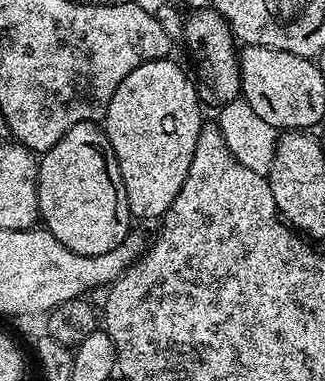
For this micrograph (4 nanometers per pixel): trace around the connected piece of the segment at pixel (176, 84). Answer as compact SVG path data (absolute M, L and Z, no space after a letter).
M173 59L143 63L119 83L119 87L111 95L111 103L107 107L107 115L103 128L111 147L115 151L115 159L119 163L119 175L123 175L123 187L127 191L127 207L130 218L149 221L164 217L165 212L175 203L175 195L179 195L179 187L183 187L183 179L187 179L187 171L191 171L191 155L195 155L195 142L203 124L201 118L203 101L199 89L193 81L173 62Z

